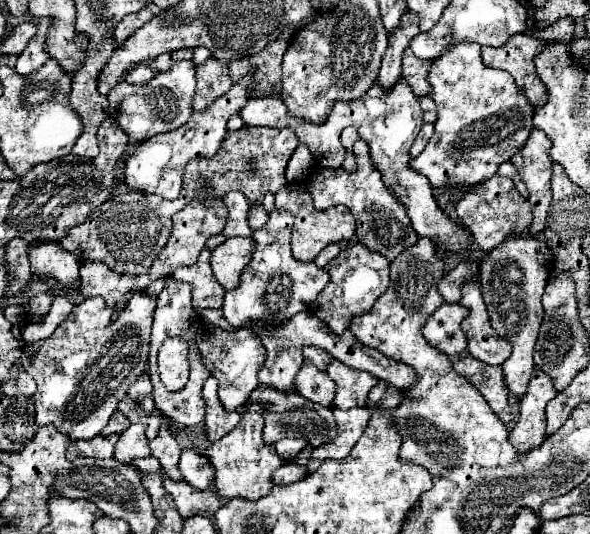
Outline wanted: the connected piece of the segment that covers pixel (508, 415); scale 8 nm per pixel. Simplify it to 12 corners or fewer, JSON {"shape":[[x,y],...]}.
{"shape":[[472,355],[454,361],[504,423],[514,419],[502,367]]}

